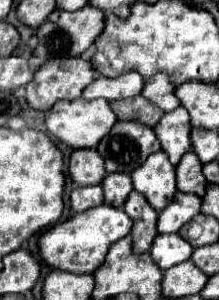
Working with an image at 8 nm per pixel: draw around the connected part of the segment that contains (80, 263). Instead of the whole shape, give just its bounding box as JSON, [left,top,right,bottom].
[39,204,131,274]

